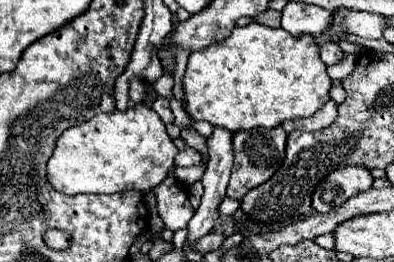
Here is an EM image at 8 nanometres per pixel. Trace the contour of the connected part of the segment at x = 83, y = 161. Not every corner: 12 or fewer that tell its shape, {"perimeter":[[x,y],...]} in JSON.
{"perimeter":[[156,111],[100,113],[58,137],[64,195],[146,193],[174,165]]}

